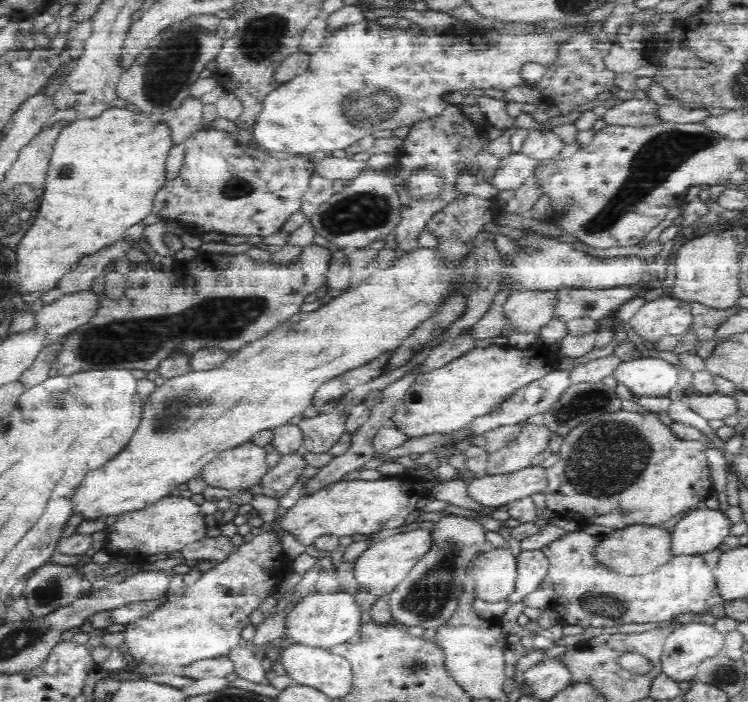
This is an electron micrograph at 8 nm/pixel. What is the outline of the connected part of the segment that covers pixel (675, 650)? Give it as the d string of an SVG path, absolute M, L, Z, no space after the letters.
M699 621L671 630L662 648L661 674L677 683L693 679L697 667L704 660L719 655L724 646L725 636Z

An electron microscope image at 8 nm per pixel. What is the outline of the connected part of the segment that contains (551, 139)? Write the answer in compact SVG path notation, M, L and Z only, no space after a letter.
M537 130L531 132L525 139L521 153L545 161L560 156L560 152L566 146L565 140L548 130Z

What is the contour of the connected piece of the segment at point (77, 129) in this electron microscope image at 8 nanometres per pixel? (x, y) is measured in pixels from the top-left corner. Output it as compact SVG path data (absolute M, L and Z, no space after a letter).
M111 108L109 111L97 116L96 119L77 118L74 121L62 124L62 128L60 128L60 132L58 132L55 144L51 150L49 168L47 169L45 177L46 188L44 188L42 200L40 200L40 210L38 210L38 214L36 214L36 218L34 218L34 222L32 222L30 228L23 234L14 248L21 289L26 293L36 291L44 292L54 289L62 276L64 276L66 272L70 272L70 269L75 266L79 259L86 255L93 255L95 252L101 251L111 244L122 241L122 236L124 236L126 230L140 223L150 215L153 210L154 197L156 197L156 194L165 186L165 182L167 181L164 166L166 166L166 158L168 158L168 154L172 148L172 141L170 141L170 137L168 137L168 127L166 127L166 125L154 123L151 116L134 113L129 109Z

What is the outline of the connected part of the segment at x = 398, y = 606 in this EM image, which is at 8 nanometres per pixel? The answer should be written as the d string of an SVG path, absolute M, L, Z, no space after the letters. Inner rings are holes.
M448 514L442 516L434 522L430 530L430 546L426 554L415 561L414 566L408 571L406 578L398 582L392 592L386 595L386 604L390 609L392 625L398 628L422 628L422 630L436 630L445 627L450 617L456 612L459 600L464 596L465 580L472 578L470 568L474 564L477 556L493 548L492 543L486 540L486 528L466 516Z

